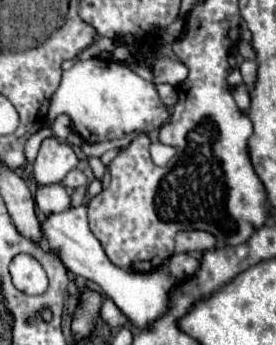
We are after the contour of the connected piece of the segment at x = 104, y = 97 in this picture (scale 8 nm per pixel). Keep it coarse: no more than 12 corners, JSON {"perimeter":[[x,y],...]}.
{"perimeter":[[114,59],[62,73],[48,119],[88,143],[170,119],[154,85]]}

